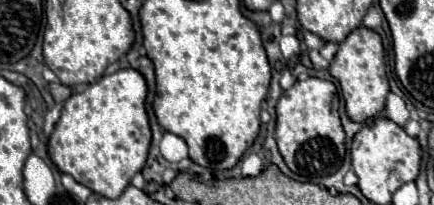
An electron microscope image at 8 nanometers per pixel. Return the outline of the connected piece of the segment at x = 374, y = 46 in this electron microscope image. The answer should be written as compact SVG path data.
M359 25L355 31L347 35L343 43L339 43L339 51L329 65L329 73L339 81L341 93L345 99L345 111L351 121L365 123L367 119L375 117L385 107L385 97L389 93L389 83L385 75L385 61L383 61L383 45L379 33Z

